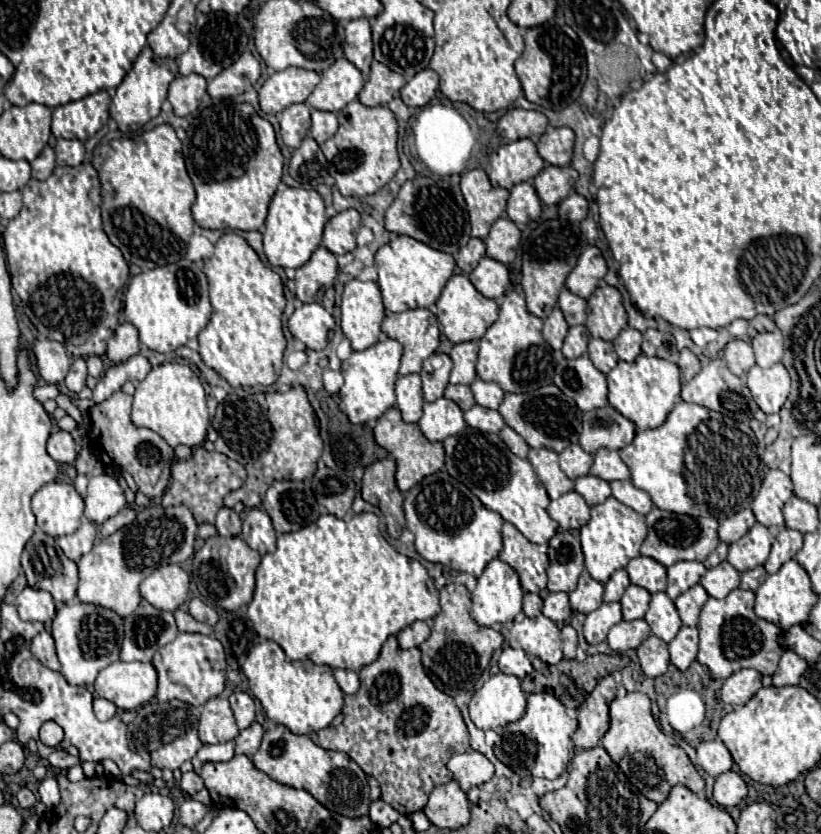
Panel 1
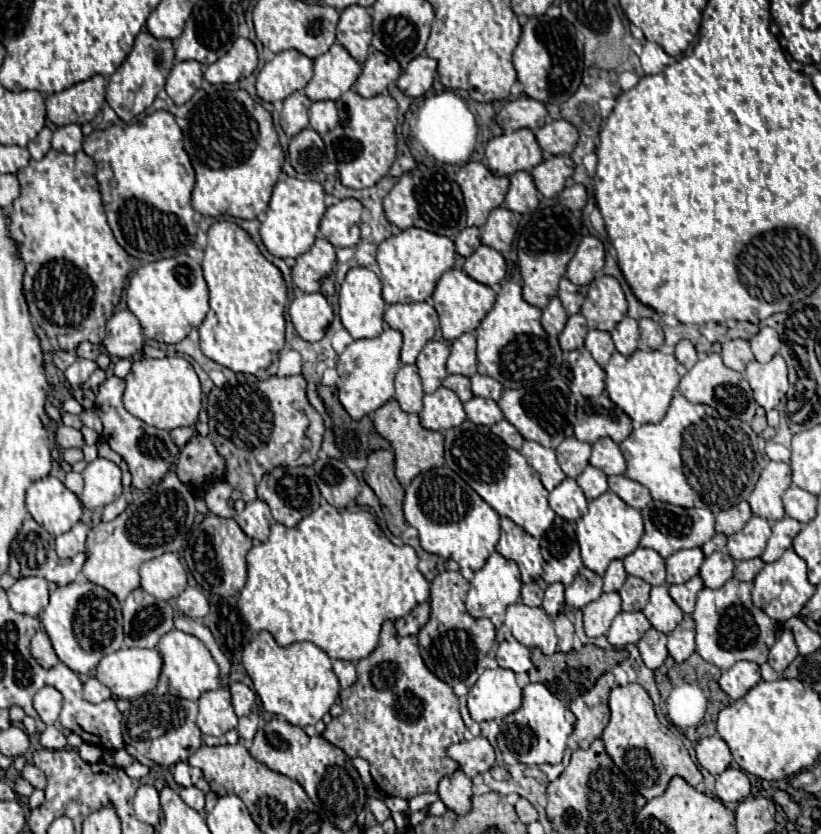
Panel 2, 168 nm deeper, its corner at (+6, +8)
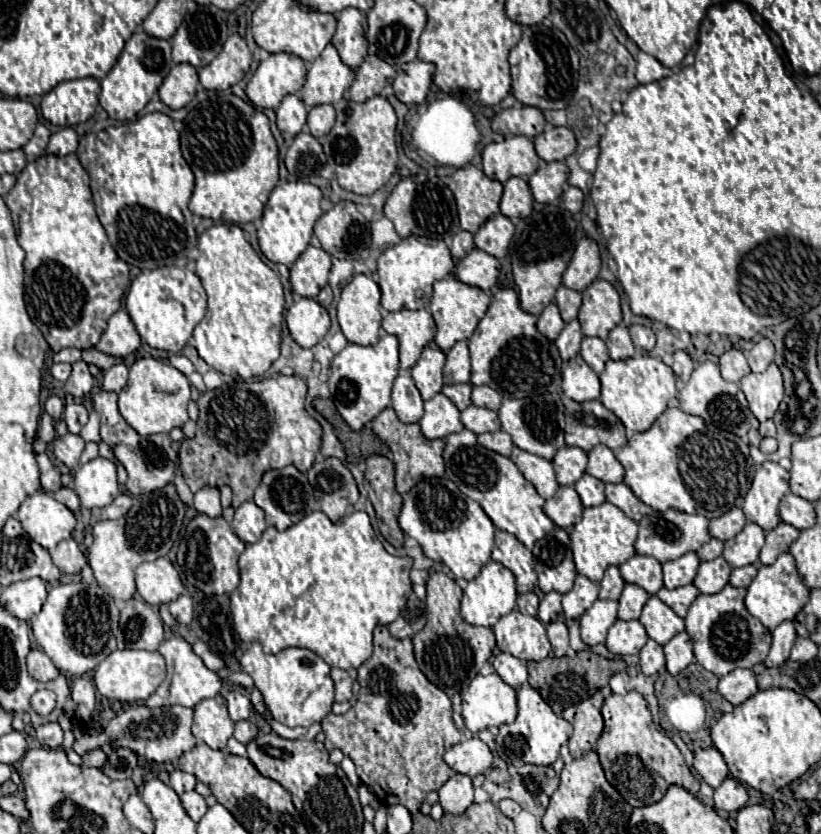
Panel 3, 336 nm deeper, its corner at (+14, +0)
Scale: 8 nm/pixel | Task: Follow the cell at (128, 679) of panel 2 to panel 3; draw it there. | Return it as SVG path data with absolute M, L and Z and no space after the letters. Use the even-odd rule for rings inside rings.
M113 651L105 661L101 661L95 669L95 685L99 693L107 699L119 699L119 701L145 701L149 695L155 693L155 689L165 679L165 659L159 651Z

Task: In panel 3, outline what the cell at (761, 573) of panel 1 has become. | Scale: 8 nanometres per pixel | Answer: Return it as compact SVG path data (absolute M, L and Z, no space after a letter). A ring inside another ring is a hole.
M745 565L745 567L737 567L731 573L731 585L733 587L749 587L749 583L753 581L753 577L757 575L757 567L755 565Z

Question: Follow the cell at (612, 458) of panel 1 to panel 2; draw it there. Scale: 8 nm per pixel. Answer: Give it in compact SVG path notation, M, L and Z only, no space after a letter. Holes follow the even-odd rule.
M609 437L593 443L593 453L591 453L589 463L593 467L601 469L605 475L623 475L625 473L625 459L623 459L617 443L613 443Z

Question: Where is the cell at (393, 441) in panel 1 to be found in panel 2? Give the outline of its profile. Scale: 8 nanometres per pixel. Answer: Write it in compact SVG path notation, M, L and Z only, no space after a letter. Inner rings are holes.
M395 399L387 401L383 407L375 411L373 425L375 425L375 431L381 437L385 437L395 451L395 475L403 487L407 487L415 475L443 465L443 435L421 427L419 415L409 415L401 411Z

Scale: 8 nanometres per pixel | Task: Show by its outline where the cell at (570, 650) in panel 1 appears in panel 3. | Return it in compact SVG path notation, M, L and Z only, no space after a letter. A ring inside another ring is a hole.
M553 621L547 625L547 635L553 647L555 657L563 657L567 653L569 647L569 635L567 635L567 627L563 621Z

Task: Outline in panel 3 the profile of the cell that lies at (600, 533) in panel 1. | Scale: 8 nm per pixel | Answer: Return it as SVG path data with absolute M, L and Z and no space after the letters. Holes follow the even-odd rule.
M605 501L597 507L585 509L583 519L569 529L569 537L577 573L593 579L593 583L599 583L609 565L621 565L635 555L633 545L637 539L637 523L629 519L619 507Z

